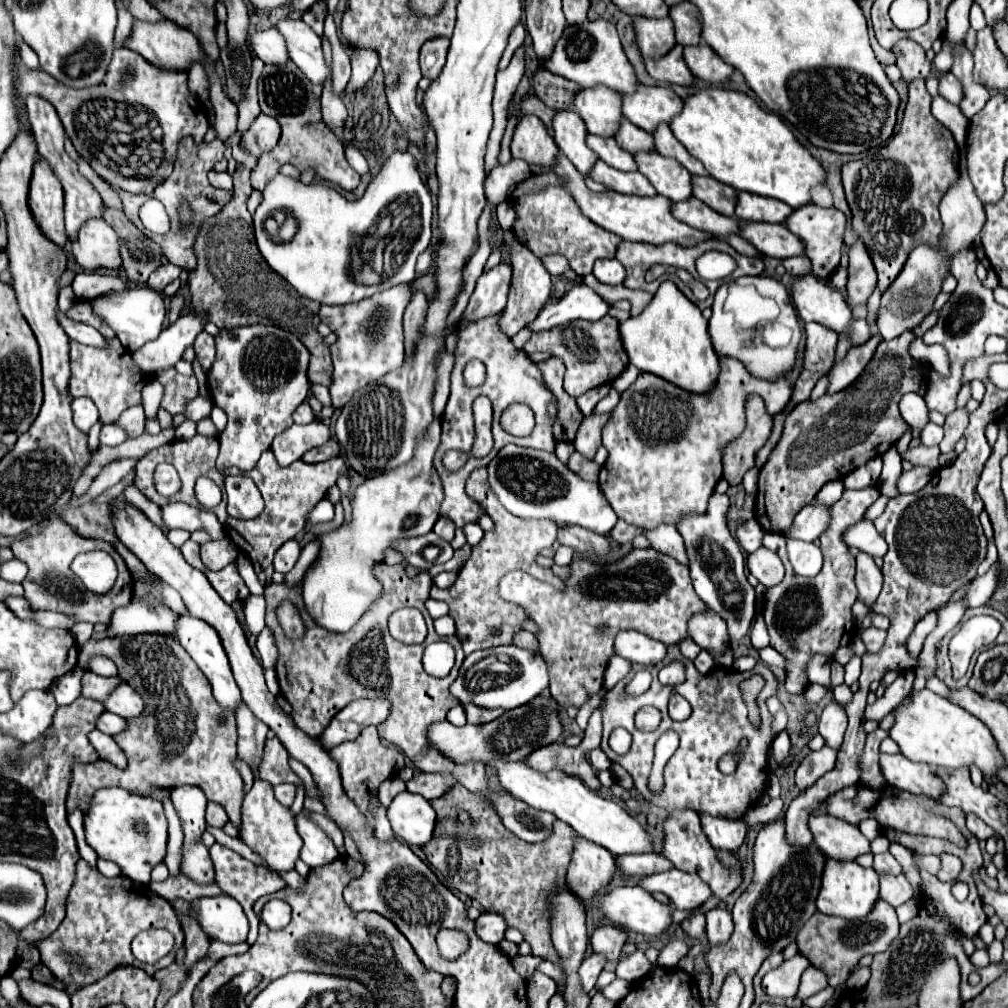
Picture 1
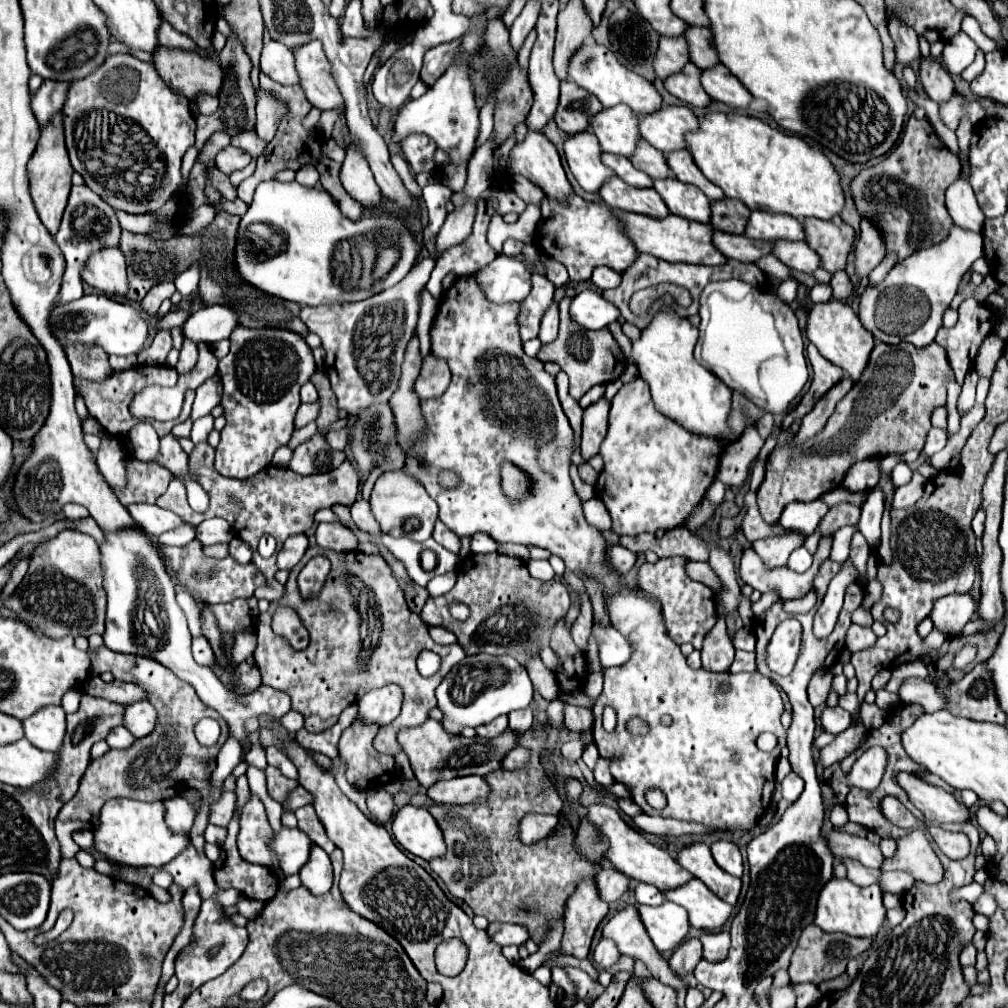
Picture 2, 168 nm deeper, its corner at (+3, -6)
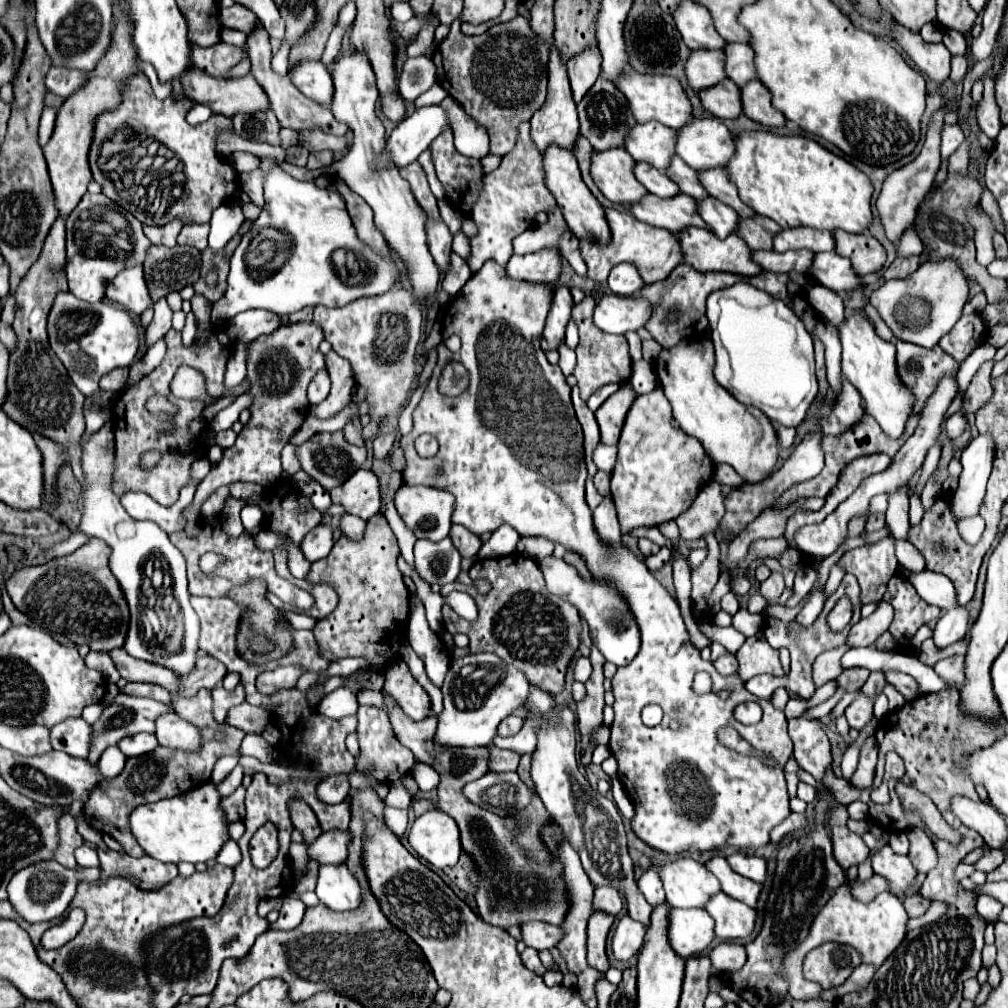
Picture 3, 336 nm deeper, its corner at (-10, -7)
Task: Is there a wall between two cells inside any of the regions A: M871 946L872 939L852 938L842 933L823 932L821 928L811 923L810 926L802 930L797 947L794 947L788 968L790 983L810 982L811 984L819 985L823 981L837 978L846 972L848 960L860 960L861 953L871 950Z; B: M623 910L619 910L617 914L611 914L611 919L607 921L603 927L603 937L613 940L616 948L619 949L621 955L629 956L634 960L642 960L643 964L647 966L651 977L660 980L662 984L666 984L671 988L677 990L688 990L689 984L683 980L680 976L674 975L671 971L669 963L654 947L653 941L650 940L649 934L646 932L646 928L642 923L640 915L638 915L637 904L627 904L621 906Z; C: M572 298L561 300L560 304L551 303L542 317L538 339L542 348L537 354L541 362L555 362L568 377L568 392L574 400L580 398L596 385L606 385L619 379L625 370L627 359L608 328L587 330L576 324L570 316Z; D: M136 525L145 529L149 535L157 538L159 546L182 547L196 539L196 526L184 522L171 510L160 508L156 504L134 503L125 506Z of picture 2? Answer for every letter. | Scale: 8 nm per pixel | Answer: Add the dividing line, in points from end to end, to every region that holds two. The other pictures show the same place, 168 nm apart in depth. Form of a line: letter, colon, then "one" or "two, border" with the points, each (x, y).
A: one
B: one
C: two, border (558, 305), (559, 322), (557, 335), (554, 340), (542, 345)
D: two, border (184, 522), (173, 529), (164, 531), (157, 538)

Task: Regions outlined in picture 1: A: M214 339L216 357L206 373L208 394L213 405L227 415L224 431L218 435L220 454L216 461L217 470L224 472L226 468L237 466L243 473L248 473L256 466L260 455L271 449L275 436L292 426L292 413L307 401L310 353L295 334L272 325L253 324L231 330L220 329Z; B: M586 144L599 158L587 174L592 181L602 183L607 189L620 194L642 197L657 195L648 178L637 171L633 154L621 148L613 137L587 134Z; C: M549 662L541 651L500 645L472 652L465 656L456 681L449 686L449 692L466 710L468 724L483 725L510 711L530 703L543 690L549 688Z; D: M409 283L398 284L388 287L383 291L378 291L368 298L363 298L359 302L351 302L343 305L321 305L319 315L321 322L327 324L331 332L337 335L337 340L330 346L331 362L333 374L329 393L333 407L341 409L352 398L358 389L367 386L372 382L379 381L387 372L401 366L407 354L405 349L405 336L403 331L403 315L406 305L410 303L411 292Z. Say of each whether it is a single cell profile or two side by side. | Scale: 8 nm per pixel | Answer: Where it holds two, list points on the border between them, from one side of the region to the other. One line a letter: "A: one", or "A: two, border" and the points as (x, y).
A: one
B: two, border (598, 159), (607, 165), (623, 171), (636, 171)
C: two, border (463, 705), (474, 704), (485, 708), (501, 708), (504, 711)
D: one

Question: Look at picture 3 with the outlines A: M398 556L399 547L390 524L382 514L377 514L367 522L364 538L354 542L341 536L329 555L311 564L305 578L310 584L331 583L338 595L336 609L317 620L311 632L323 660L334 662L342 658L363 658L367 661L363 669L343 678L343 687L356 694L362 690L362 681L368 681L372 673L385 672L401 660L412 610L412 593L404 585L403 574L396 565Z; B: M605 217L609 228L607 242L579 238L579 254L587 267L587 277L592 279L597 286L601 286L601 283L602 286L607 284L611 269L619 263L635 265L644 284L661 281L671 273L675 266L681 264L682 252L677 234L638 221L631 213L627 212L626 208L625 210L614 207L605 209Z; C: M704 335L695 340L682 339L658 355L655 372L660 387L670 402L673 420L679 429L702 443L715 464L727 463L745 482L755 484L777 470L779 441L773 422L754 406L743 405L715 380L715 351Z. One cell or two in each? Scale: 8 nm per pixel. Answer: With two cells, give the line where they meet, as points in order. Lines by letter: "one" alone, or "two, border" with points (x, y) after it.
A: one
B: one
C: one

